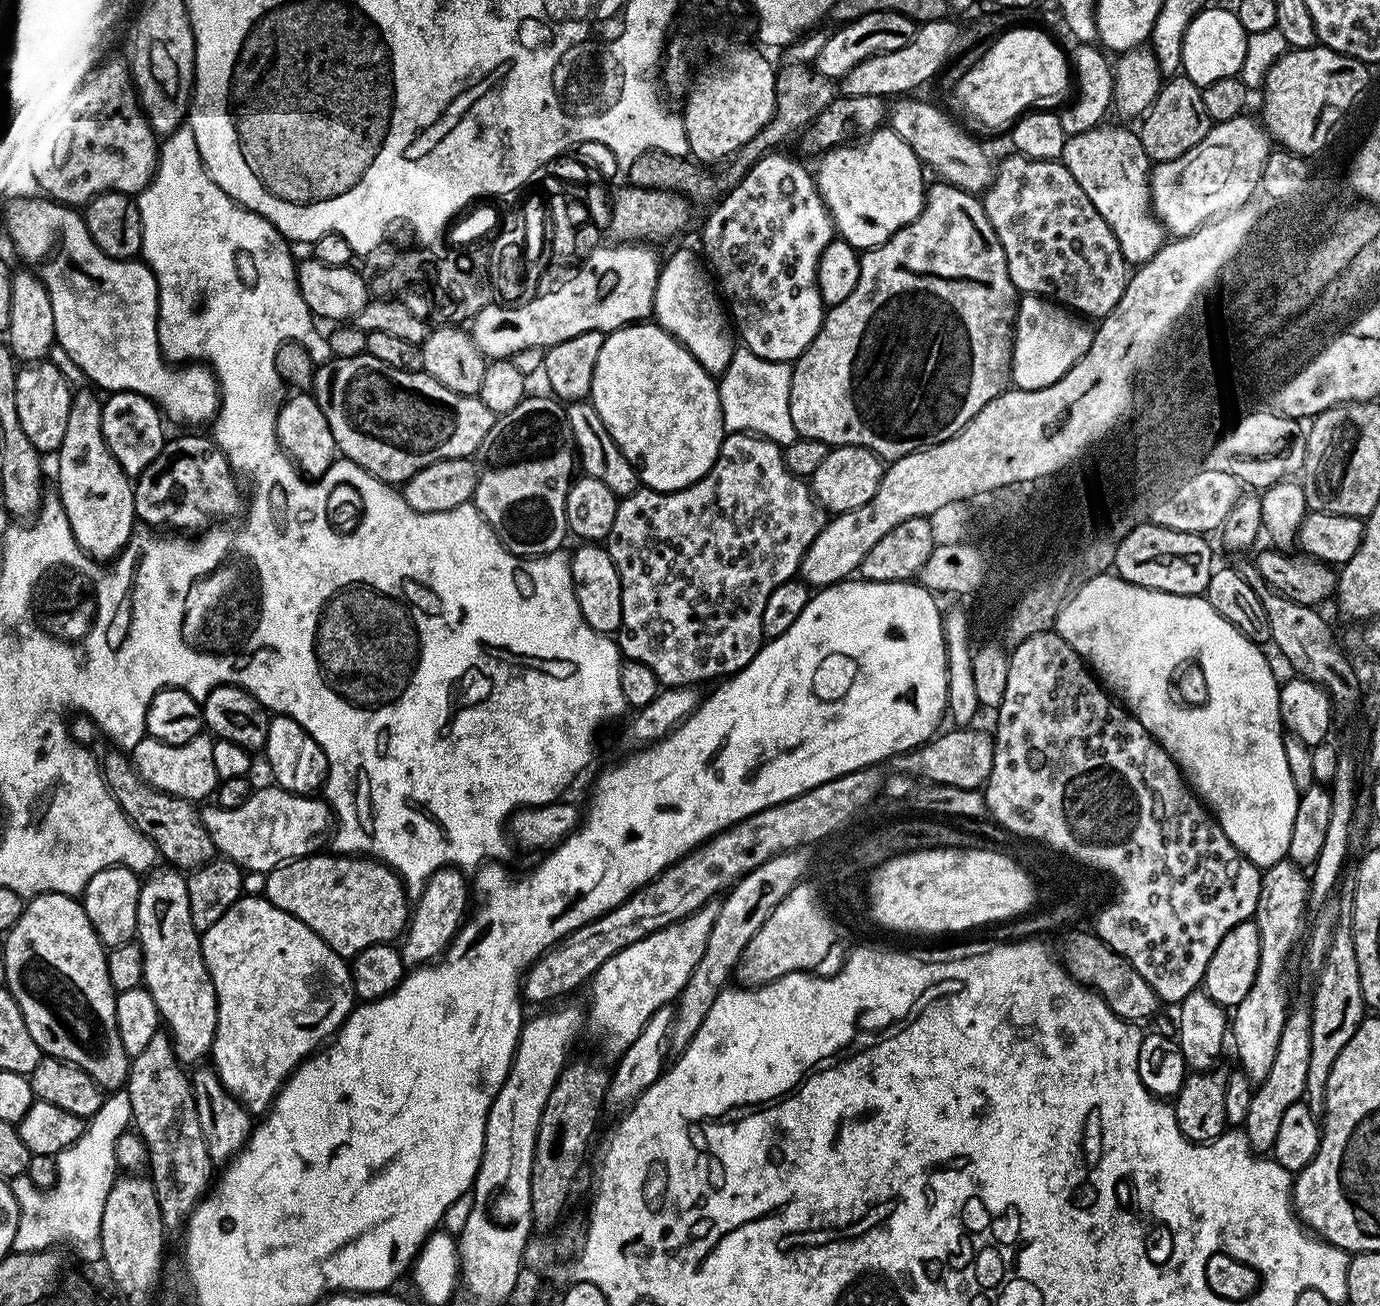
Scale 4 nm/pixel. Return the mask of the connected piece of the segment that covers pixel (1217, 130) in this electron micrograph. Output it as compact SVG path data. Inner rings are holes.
M1241 114L1221 124L1213 123L1206 138L1202 138L1202 142L1194 146L1194 150L1186 150L1186 154L1173 160L1159 161L1151 169L1148 192L1152 195L1152 211L1155 212L1157 220L1173 237L1189 236L1205 222L1216 219L1223 212L1245 207L1251 201L1248 199L1260 188L1260 179L1269 151L1270 137L1259 119L1251 120L1248 114Z

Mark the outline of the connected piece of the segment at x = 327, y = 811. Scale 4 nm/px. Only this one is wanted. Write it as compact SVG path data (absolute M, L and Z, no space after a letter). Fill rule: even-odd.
M277 786L257 787L242 806L206 807L200 808L200 817L217 853L240 868L259 874L267 874L289 860L319 853L323 849L320 847L329 843L334 828L334 813L327 799L290 793Z

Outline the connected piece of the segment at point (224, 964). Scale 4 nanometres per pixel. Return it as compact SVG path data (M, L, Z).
M244 894L239 900L234 901L218 919L218 922L215 922L203 932L200 938L200 949L208 967L208 976L214 982L214 990L217 996L220 997L218 1026L216 1027L210 1053L211 1067L215 1068L222 1086L226 1086L226 1090L243 1108L247 1108L249 1113L252 1114L263 1114L272 1107L272 1101L275 1100L278 1093L280 1093L280 1089L288 1081L288 1077L295 1072L297 1066L303 1060L308 1059L325 1042L331 1041L332 1037L340 1031L345 1018L352 1013L354 993L352 990L352 969L349 961L345 957L339 956L330 946L326 946L326 942L322 942L322 938L318 933L310 930L310 926L306 926L298 918L286 914L286 910L278 910L278 906L274 906L260 894L257 894L257 896Z

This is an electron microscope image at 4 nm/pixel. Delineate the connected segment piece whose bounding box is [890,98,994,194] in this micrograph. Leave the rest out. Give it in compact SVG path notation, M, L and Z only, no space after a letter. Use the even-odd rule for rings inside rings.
M900 98L891 105L890 108L890 127L892 131L898 134L914 150L914 154L920 159L925 169L936 172L945 172L945 177L950 178L954 187L960 188L964 192L980 194L988 188L993 180L994 160L988 157L988 152L967 132L964 128L959 128L946 113L940 108L935 108L928 100L912 100L916 98Z

